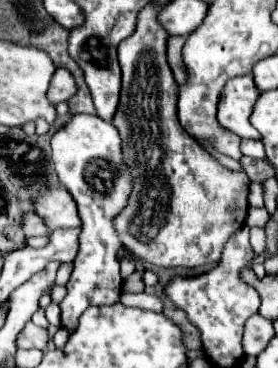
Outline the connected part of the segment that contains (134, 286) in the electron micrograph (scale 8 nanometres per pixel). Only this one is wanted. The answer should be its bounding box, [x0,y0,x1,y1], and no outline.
[124,271,144,293]

